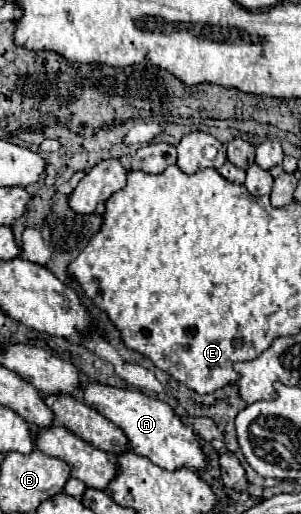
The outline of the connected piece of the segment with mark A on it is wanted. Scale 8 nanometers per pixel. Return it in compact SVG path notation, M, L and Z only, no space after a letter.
M88 382L86 386L80 386L80 390L84 402L90 408L98 410L102 416L112 420L118 428L122 428L132 452L148 456L156 466L162 466L166 470L182 466L190 470L200 470L206 466L206 454L198 444L198 436L194 436L190 426L182 424L182 420L166 402L146 396L136 388L114 388L100 382Z

